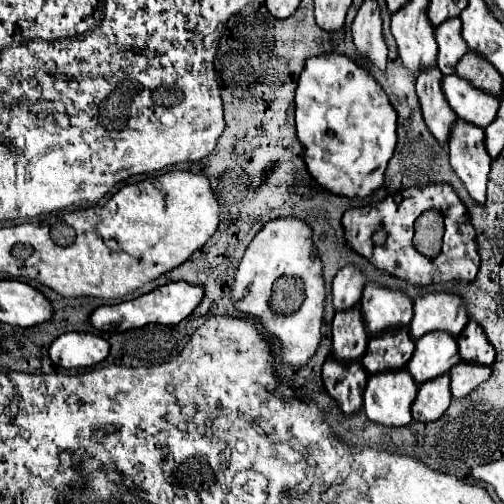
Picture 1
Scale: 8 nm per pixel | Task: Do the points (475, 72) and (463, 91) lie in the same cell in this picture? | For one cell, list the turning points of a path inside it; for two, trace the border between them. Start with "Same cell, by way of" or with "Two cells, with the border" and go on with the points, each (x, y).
Two cells, with the border (455, 73), (463, 78), (463, 80), (470, 82), (475, 88), (480, 88), (483, 92), (492, 94), (500, 99)

